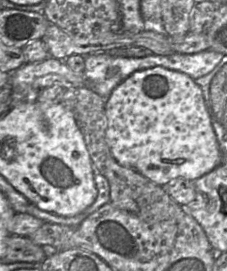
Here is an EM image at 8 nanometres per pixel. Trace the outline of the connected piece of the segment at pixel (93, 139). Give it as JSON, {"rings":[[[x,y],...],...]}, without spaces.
{"rings":[[[85,86],[67,88],[62,104],[73,113],[82,132],[93,165],[94,175],[101,174],[109,182],[110,203],[136,215],[146,223],[158,223],[174,219],[184,211],[184,208],[169,196],[164,187],[153,183],[134,169],[120,165],[114,159],[105,140],[107,128],[105,103],[98,94]]]}

